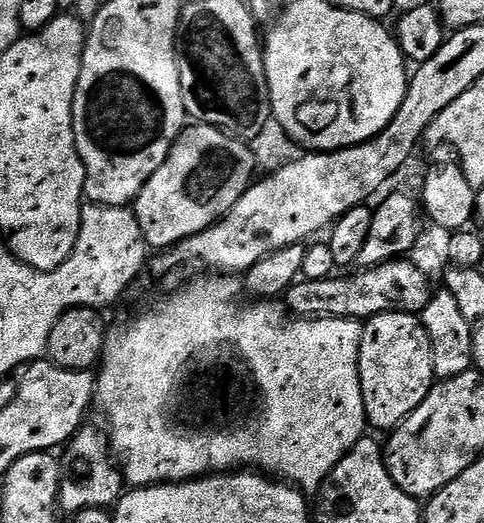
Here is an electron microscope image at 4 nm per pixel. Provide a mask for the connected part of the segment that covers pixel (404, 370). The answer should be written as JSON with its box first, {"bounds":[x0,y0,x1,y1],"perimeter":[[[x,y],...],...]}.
{"bounds":[359,313,433,431],"perimeter":[[[383,313],[370,317],[361,330],[359,347],[359,383],[363,391],[365,420],[370,426],[384,431],[392,431],[401,425],[423,399],[433,390],[433,360],[431,359],[431,339],[423,327],[420,316],[411,313]]]}

